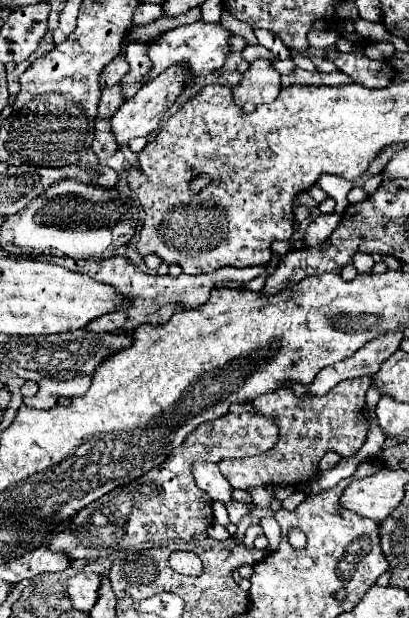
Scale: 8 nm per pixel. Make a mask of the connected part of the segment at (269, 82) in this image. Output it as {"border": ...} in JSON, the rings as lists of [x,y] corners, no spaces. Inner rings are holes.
{"border":[[[259,59],[251,63],[249,71],[243,73],[243,79],[237,87],[233,87],[233,99],[239,107],[245,103],[269,103],[279,95],[279,73],[267,59]]]}

